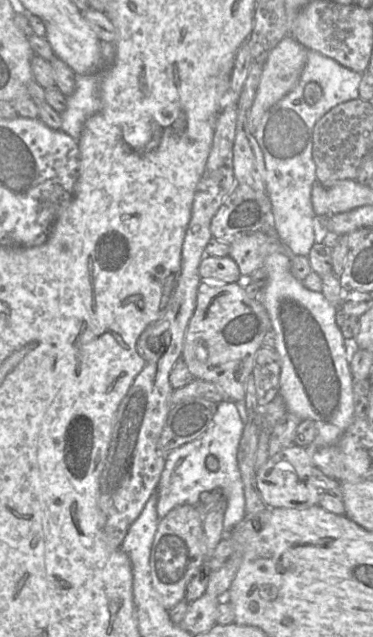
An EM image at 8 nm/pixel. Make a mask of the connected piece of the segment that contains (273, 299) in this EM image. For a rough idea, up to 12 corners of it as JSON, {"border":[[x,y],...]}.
{"border":[[268,255],[261,302],[281,359],[279,394],[312,420],[314,447],[355,418],[338,309]]}

